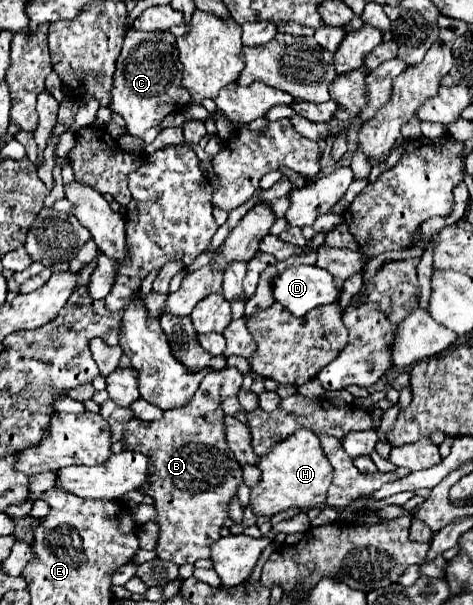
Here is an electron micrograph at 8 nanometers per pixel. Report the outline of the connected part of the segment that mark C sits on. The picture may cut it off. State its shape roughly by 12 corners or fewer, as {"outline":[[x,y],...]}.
{"outline":[[169,31],[125,33],[111,111],[139,137],[191,103]]}

